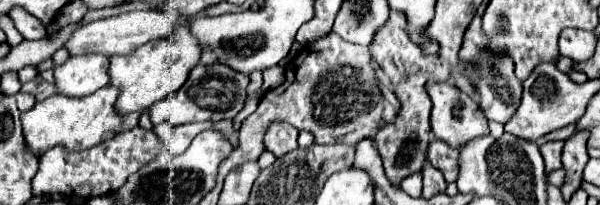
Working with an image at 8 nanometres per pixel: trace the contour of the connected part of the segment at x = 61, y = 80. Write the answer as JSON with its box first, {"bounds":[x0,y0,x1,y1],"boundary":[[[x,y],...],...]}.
{"bounds":[54,54,108,96],"boundary":[[[82,54],[68,58],[62,66],[54,68],[58,94],[88,96],[108,86],[108,56]]]}

